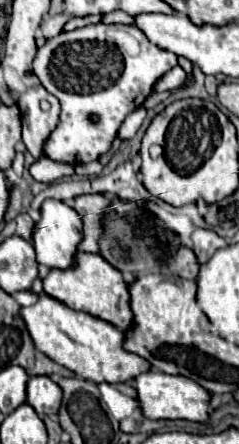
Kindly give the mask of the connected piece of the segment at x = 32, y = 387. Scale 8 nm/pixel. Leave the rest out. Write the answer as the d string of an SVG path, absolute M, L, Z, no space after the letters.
M43 375L43 377L31 377L27 383L27 403L39 413L39 415L55 415L59 411L63 399L63 389L59 385Z

